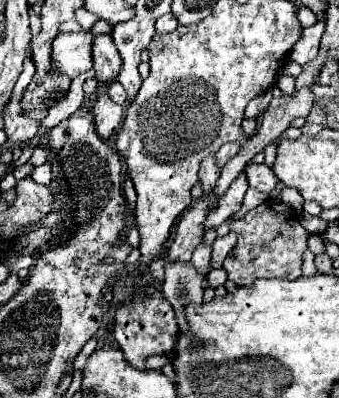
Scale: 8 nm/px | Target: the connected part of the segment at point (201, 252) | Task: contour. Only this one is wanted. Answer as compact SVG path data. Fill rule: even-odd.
M207 243L197 245L197 249L193 251L191 263L199 269L199 273L201 273L201 275L205 275L205 273L207 273L207 265L209 265L209 261L211 261L211 253L213 253L213 249L211 249L211 245L207 245Z

